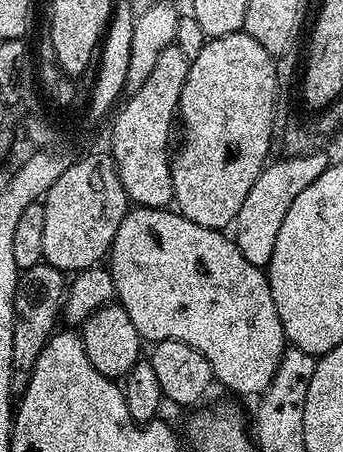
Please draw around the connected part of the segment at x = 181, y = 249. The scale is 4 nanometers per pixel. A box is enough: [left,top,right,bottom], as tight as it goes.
[107,206,287,398]

